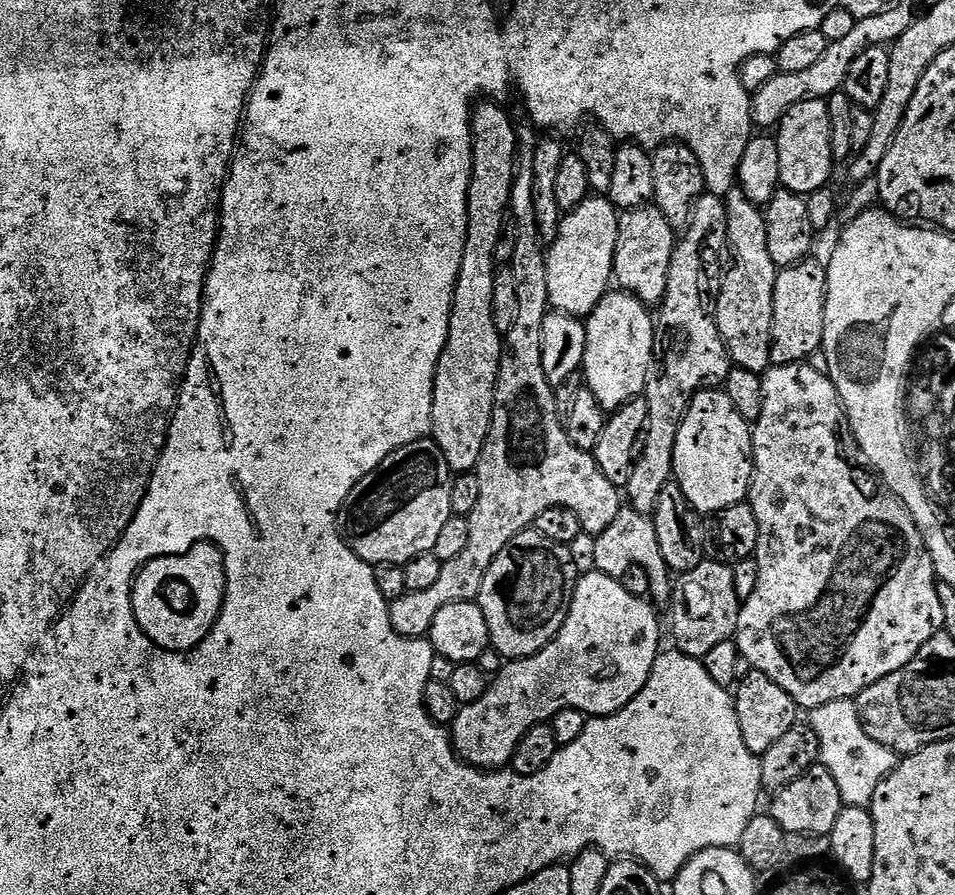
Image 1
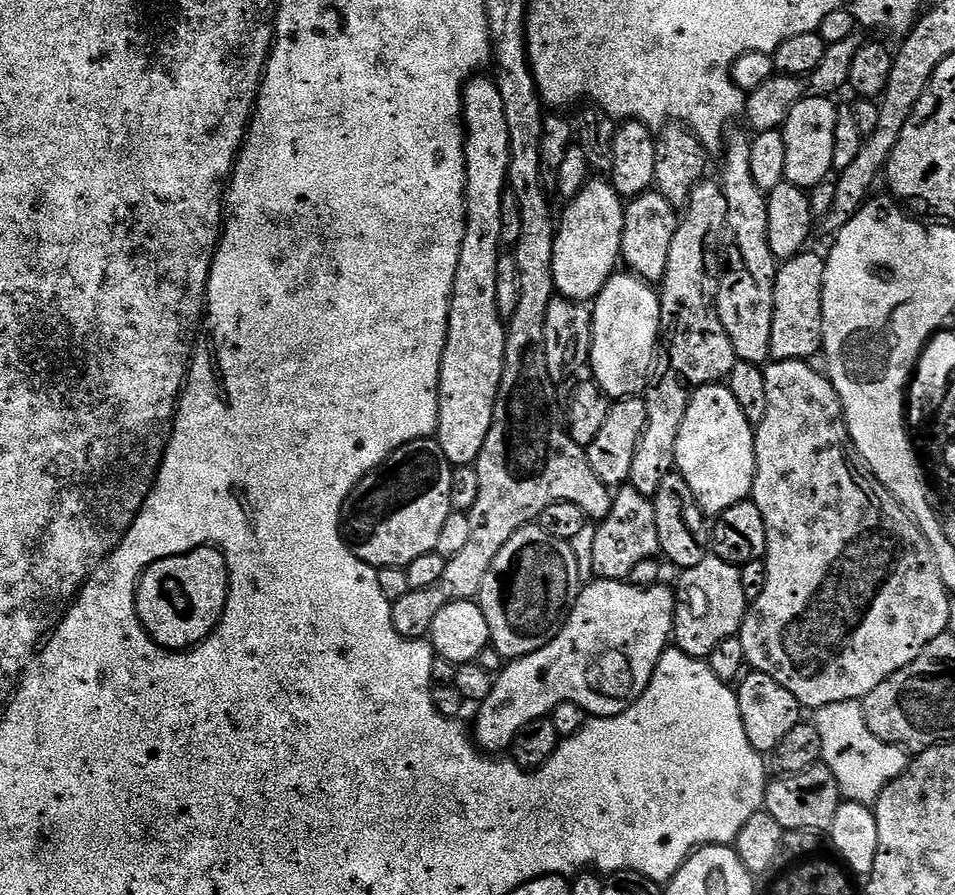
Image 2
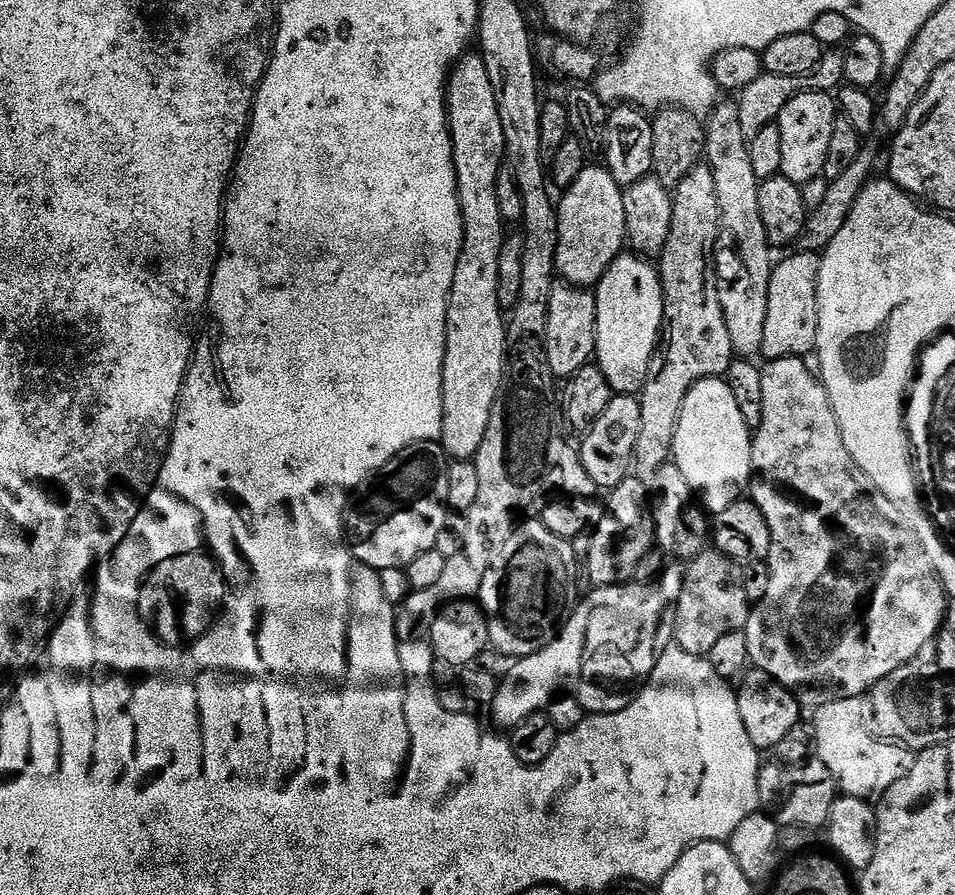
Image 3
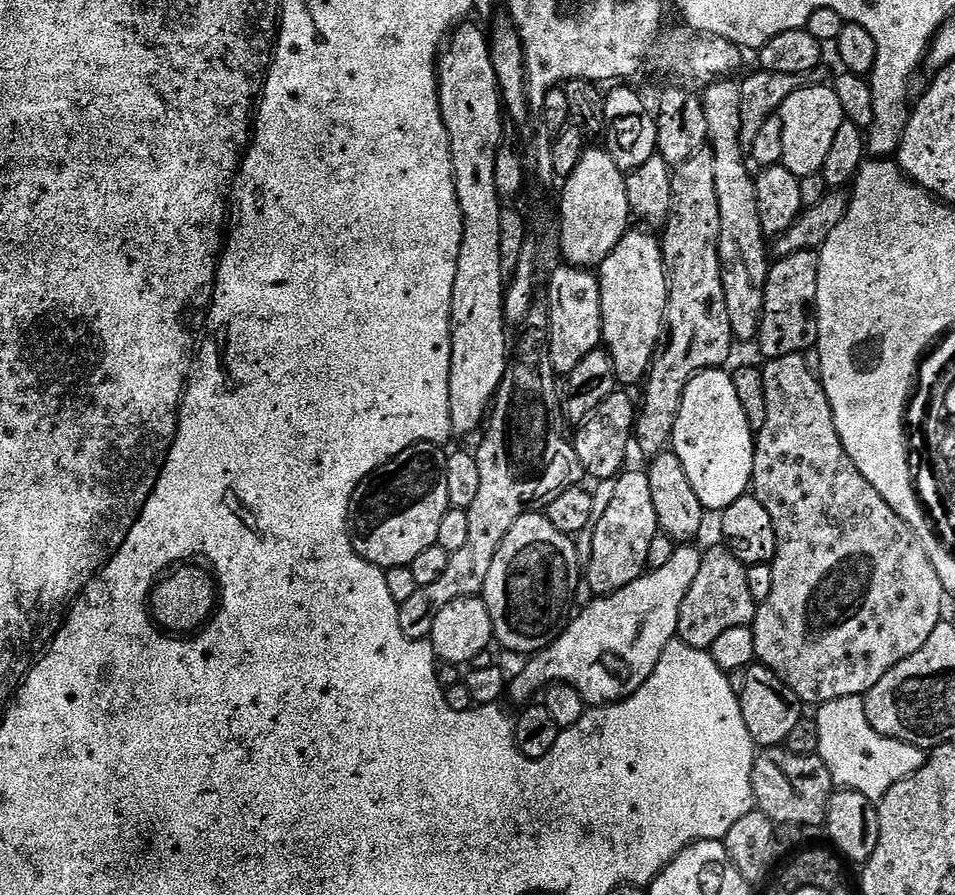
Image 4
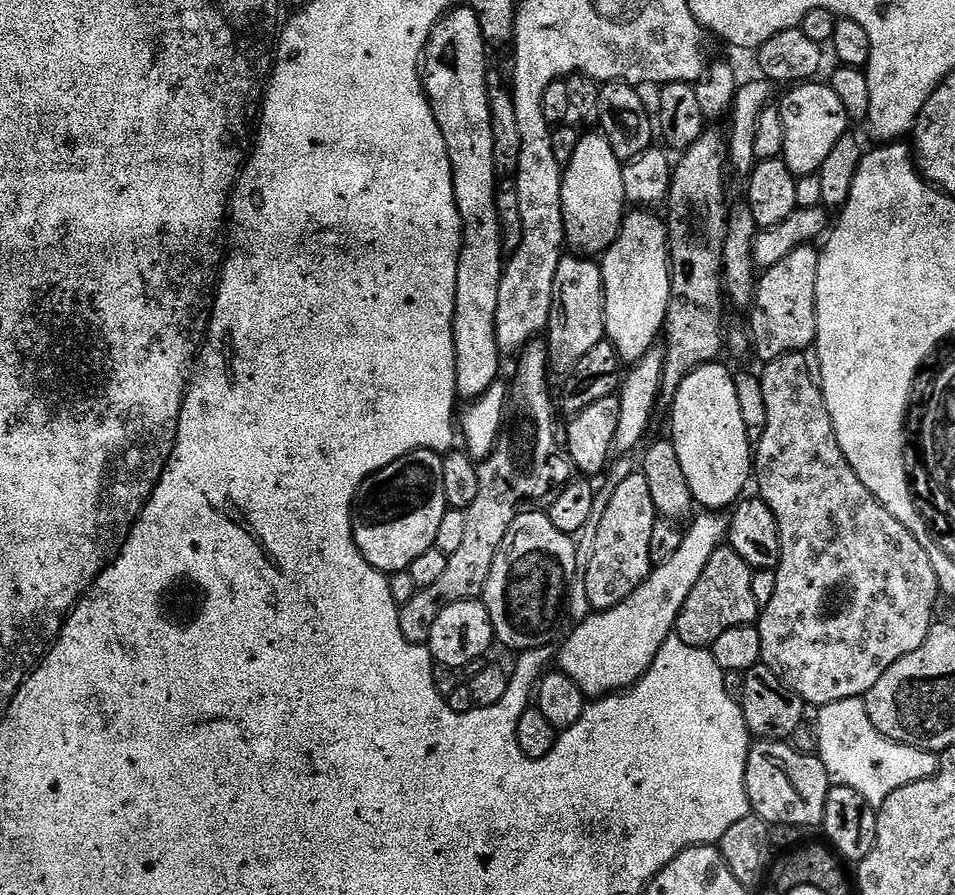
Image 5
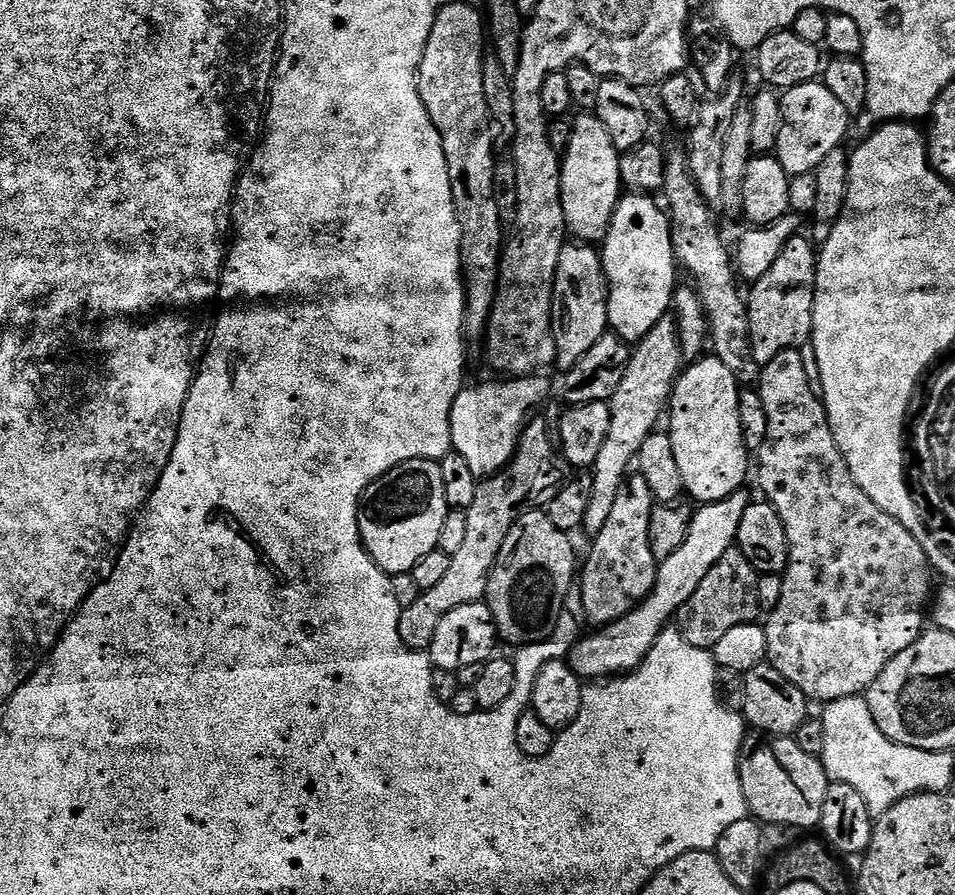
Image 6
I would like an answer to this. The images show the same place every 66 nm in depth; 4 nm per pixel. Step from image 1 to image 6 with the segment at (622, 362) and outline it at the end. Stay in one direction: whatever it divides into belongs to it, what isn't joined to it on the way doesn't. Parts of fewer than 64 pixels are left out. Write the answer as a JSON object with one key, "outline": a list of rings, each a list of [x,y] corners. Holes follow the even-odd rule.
{"outline":[[[628,194],[621,199],[620,205],[614,210],[614,218],[608,227],[608,234],[602,241],[602,259],[604,261],[604,277],[608,279],[608,327],[616,335],[621,336],[623,340],[635,342],[642,339],[646,334],[650,334],[650,330],[654,330],[662,317],[669,315],[670,309],[674,304],[674,297],[678,287],[676,281],[676,268],[678,272],[678,261],[674,250],[672,249],[672,221],[669,220],[667,211],[663,207],[660,208],[655,204],[653,197],[648,194]]]}

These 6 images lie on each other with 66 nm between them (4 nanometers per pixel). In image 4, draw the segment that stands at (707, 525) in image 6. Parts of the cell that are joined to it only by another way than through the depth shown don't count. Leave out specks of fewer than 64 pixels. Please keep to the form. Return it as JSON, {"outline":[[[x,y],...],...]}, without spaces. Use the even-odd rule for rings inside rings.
{"outline":[[[696,546],[677,547],[674,558],[670,558],[670,562],[662,566],[662,570],[645,571],[643,576],[630,582],[630,586],[617,592],[609,592],[607,596],[589,599],[589,604],[569,619],[568,626],[560,633],[560,637],[550,647],[535,653],[529,659],[532,661],[513,680],[511,677],[506,688],[507,695],[513,696],[520,706],[524,706],[535,697],[532,696],[535,692],[537,695],[552,684],[565,684],[582,694],[585,705],[588,706],[617,704],[620,700],[630,698],[644,685],[646,678],[654,674],[658,658],[662,658],[666,646],[677,639],[678,610],[682,610],[682,598],[686,598],[686,590],[690,590],[690,585],[698,575],[701,555],[701,549],[696,549]]]}

